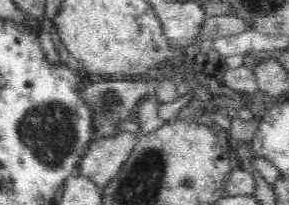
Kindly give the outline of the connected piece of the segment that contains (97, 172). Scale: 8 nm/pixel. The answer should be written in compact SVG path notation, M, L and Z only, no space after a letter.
M119 131L110 138L94 141L77 163L77 175L90 178L100 188L108 186L139 139L137 134Z

